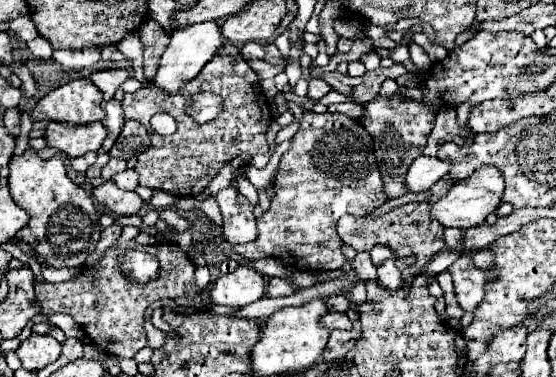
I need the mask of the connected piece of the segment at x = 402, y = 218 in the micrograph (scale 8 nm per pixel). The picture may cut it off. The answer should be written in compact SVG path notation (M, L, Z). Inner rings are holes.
M441 178L431 186L431 198L425 202L409 202L405 206L393 208L381 216L343 216L337 224L337 232L341 236L341 240L355 248L357 252L369 252L375 244L383 244L387 248L391 248L397 256L397 268L401 268L401 278L403 278L403 288L409 290L413 286L413 278L425 268L425 264L439 254L445 248L445 240L443 240L443 226L439 224L439 220L431 220L431 204L435 204L435 200L441 200L449 190L451 190L451 180ZM407 254L415 254L417 256L417 264L413 266L405 266L403 264L403 256Z

